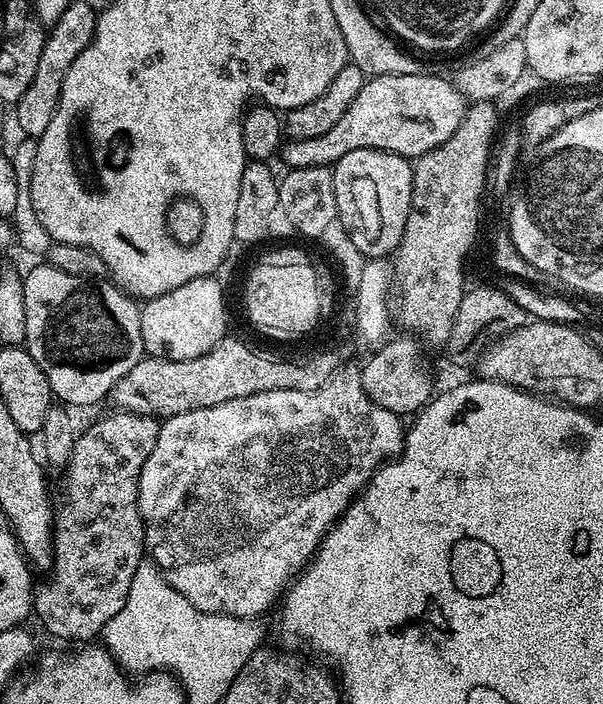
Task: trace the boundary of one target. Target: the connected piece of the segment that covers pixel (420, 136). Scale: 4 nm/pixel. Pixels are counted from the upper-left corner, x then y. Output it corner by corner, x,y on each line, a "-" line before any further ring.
422,70
418,74
386,74
365,79
362,90
358,90
358,98
350,102
346,114
338,118
338,122
326,134
318,134
318,138
306,138
305,140
288,140
283,145
282,157
288,168
309,168
310,166
322,166
327,168
334,166
350,150
382,150
393,152
405,158
419,158
430,150
434,150
458,130
466,111
466,97
460,93
451,79
444,76
427,76
427,71

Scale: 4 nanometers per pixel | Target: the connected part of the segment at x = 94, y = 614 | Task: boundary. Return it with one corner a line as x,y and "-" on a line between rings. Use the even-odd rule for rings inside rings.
112,410
109,416
96,420
77,435
64,472
64,501
59,501
52,526
52,566
48,584
37,583
34,588
34,612
44,619
44,628
60,640
92,642
126,606
134,570
146,558
144,523
138,506
140,471
150,458
160,433
161,421
155,416
139,416
133,412

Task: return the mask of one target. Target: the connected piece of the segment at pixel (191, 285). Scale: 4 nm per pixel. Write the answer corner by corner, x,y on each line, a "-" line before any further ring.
215,275
194,278
178,286
178,290
170,290
166,294
156,296
141,307
142,342
147,355
167,360
198,358
210,351
219,340
225,339
227,332
224,331
228,328
228,308
224,305
224,288
216,279

